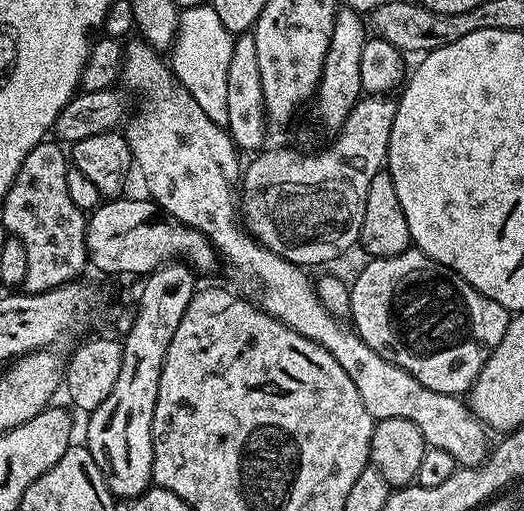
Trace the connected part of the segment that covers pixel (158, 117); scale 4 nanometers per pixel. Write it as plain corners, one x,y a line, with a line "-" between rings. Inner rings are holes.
142,38
132,39
123,50
123,71
121,73
121,84
128,93
136,92
143,101
139,104
139,113
132,115
125,124
125,135
127,145
131,151
133,164
139,167
145,174
145,183
148,187
150,199
154,200
159,207
173,218
185,222
193,230
205,234
211,239
211,244
220,257
227,259
235,280
240,284
238,287
253,301
256,308
267,312
273,318
277,318
285,326
297,330
305,338
317,342
341,365
341,370
353,378
353,386
357,386
357,394
361,394
361,402
365,402
365,410
377,422
389,418
405,418
421,430
423,440
432,448
440,448
448,452
456,465
464,468
476,468
486,460
491,451
492,441
487,441
488,429
482,420
473,415
470,407
458,396
446,396
437,390
429,390
429,386
421,386
413,374
401,370
393,362
381,358
377,350
369,350
369,346
354,327
348,326
342,319
334,317
325,306
322,305
312,277
307,277
302,267
277,254
273,254
265,245
259,243
250,232
246,231
242,223
235,221
237,216
237,185
241,180
241,163
239,164
240,153
231,135
224,125
213,122
201,106
181,86
181,82
171,71
170,63
163,60
156,49
150,48

